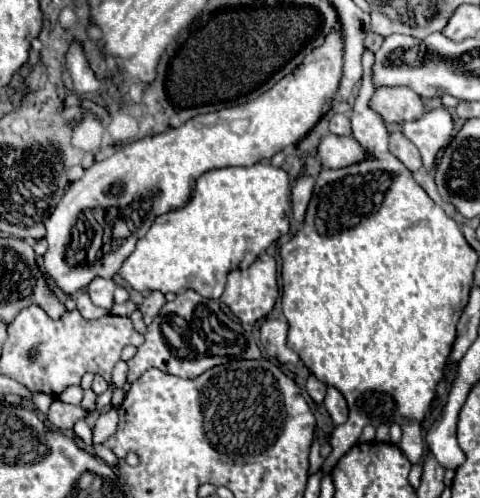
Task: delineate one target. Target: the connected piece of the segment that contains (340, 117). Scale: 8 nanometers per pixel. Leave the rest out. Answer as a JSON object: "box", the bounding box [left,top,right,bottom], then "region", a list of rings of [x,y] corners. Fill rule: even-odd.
{"box":[329,113,351,135],"region":[[[337,113],[331,117],[329,121],[329,131],[335,135],[351,135],[351,123],[349,117],[343,113]]]}

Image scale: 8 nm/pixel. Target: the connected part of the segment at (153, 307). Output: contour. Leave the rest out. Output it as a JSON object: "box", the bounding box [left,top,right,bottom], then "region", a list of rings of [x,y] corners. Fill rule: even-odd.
{"box":[141,291,167,325],"region":[[[153,291],[143,303],[141,303],[141,313],[143,313],[143,319],[145,319],[145,323],[147,325],[151,325],[153,323],[153,319],[155,319],[155,315],[161,311],[161,307],[167,303],[167,299],[165,299],[165,295],[161,293],[161,291]]]}

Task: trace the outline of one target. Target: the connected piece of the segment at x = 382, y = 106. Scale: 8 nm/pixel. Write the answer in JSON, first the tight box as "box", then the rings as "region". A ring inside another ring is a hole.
{"box":[369,87,425,123],"region":[[[377,87],[369,107],[377,111],[385,123],[413,121],[425,113],[421,97],[409,87]]]}

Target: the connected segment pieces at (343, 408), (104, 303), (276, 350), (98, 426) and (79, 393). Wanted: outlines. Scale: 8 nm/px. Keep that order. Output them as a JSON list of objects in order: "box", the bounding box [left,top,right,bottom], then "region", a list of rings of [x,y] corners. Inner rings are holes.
[{"box":[323,387,349,427],"region":[[[327,387],[327,395],[325,395],[323,405],[325,405],[325,409],[329,411],[335,427],[347,421],[347,415],[349,415],[349,411],[347,411],[347,401],[345,401],[345,397],[343,397],[335,387]]]},{"box":[87,277,115,311],"region":[[[97,277],[87,285],[87,293],[89,293],[91,301],[97,307],[103,307],[107,311],[111,311],[111,307],[113,307],[113,291],[115,291],[115,283],[111,279]]]},{"box":[259,319,299,363],"region":[[[265,319],[259,335],[265,351],[275,357],[279,363],[297,363],[299,357],[287,347],[287,321],[283,319]]]},{"box":[93,407,119,443],"region":[[[115,407],[103,411],[93,427],[93,443],[103,443],[105,439],[109,439],[117,429],[117,421],[119,421],[119,411]]]},{"box":[57,386,83,405],"region":[[[81,386],[67,387],[63,393],[59,393],[59,395],[57,395],[57,399],[59,399],[59,401],[63,401],[63,403],[79,405],[79,403],[81,403],[81,399],[83,399],[83,389],[81,389]]]}]

